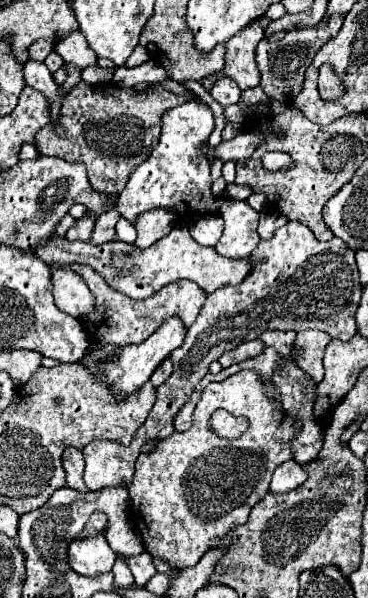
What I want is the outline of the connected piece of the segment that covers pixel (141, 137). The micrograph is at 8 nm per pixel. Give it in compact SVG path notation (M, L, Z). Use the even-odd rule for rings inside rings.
M84 80L76 84L70 94L64 98L62 104L62 126L66 128L66 136L58 138L52 130L52 124L44 126L36 134L36 148L42 156L58 156L66 162L80 162L88 170L88 180L94 190L106 192L106 194L120 194L124 184L128 182L132 170L144 162L160 138L160 114L168 108L174 108L176 104L186 102L186 96L176 96L168 90L164 90L160 84L138 84L132 88L114 88L112 84L86 84Z

